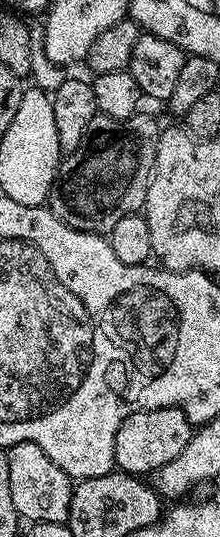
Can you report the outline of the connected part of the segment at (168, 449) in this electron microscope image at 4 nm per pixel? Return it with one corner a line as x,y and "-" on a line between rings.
159,407
128,415
118,429
118,437
114,437
115,466
128,475
151,476
162,469
162,465
174,461
174,457
186,449
193,434
194,425
180,407

